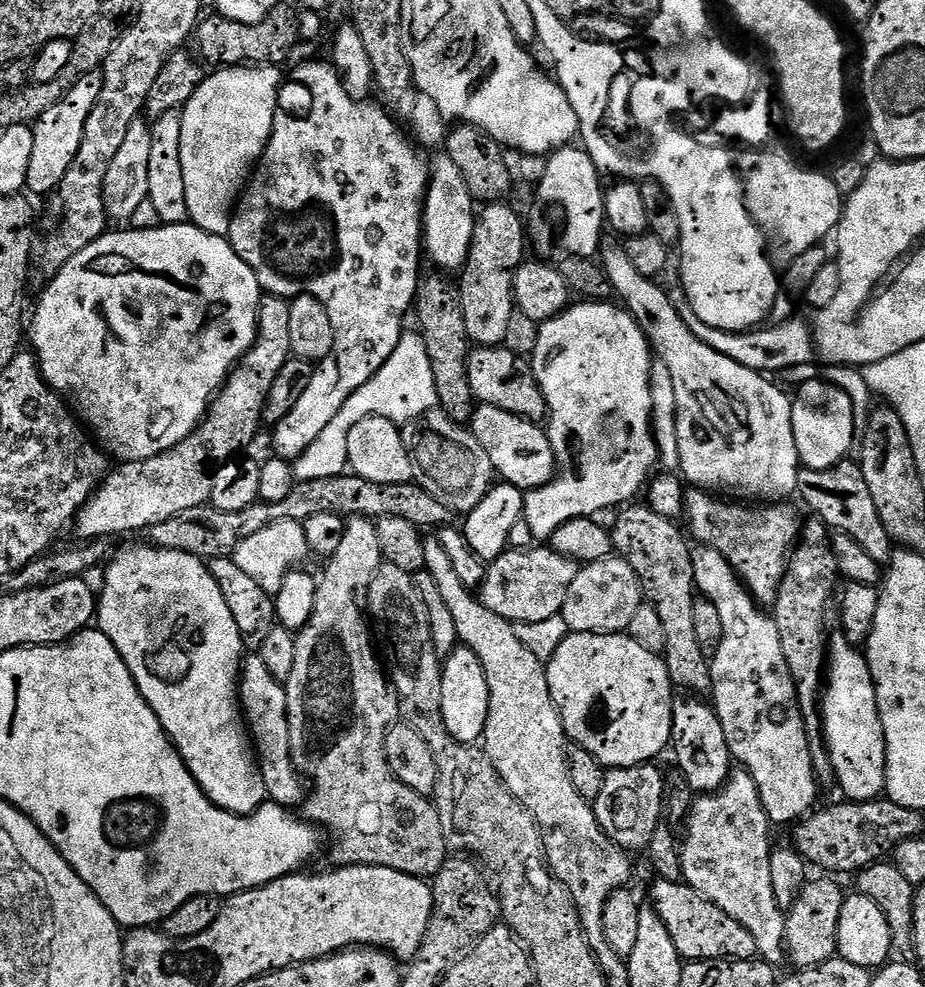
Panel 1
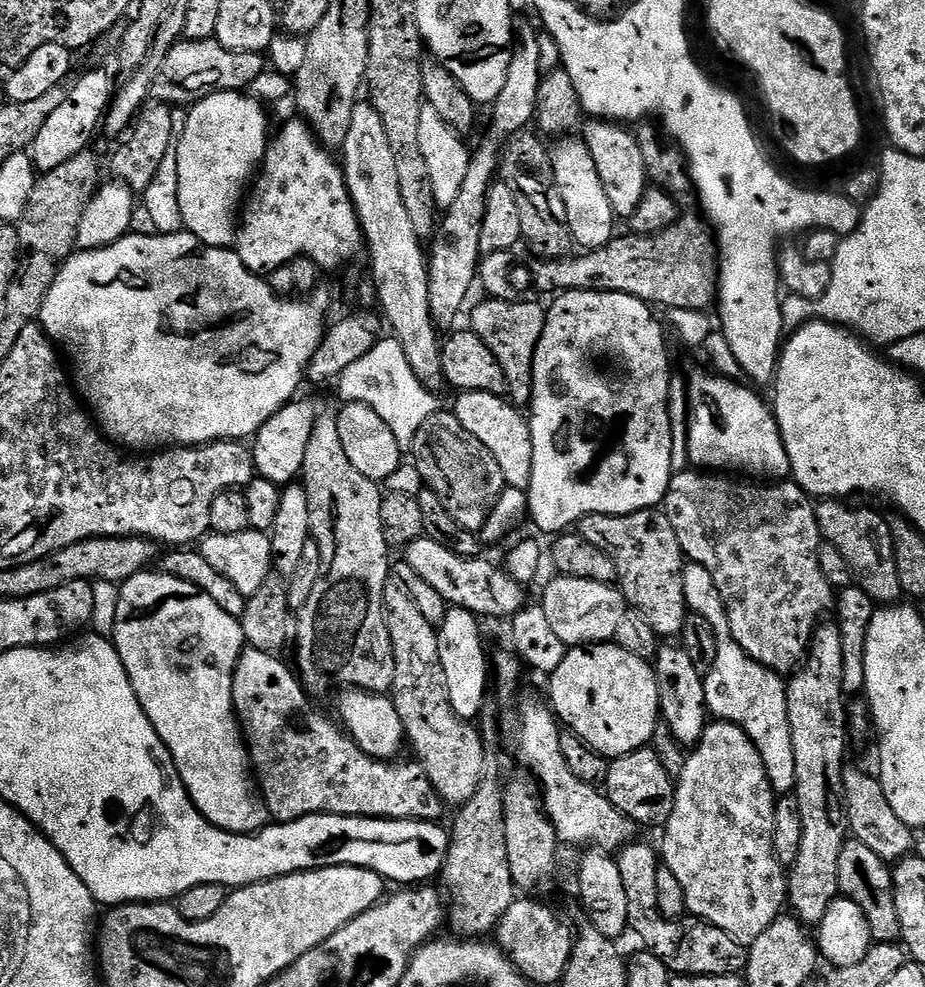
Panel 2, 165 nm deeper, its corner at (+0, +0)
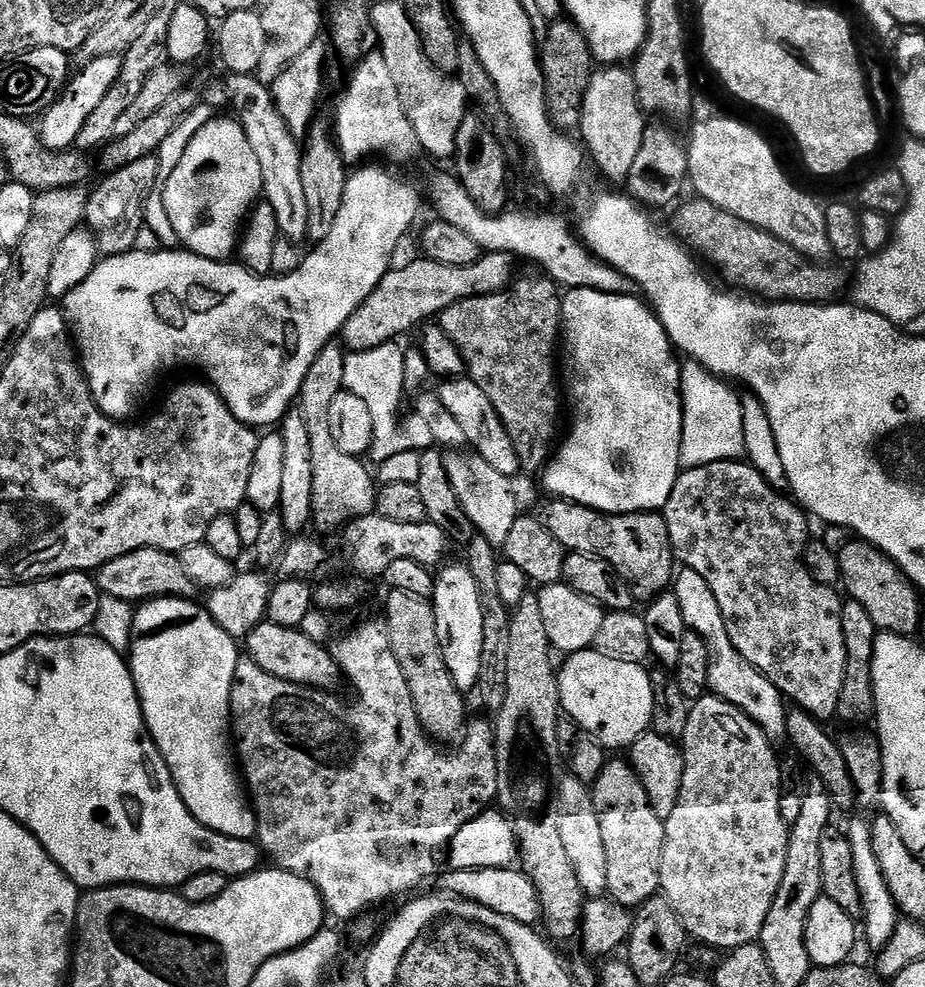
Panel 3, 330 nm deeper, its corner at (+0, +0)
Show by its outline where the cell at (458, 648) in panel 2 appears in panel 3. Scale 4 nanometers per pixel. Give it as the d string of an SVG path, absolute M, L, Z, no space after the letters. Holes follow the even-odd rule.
M463 563L450 564L439 569L430 603L436 612L438 642L442 646L442 658L446 658L446 670L450 670L454 686L468 694L475 689L478 669L482 666L482 602L468 567Z

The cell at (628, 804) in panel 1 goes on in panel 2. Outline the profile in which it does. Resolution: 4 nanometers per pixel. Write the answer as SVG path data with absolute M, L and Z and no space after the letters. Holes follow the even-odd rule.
M651 746L634 750L625 756L617 756L609 763L606 782L602 785L610 803L626 818L638 826L668 823L674 810L676 786L672 777L666 774L665 767L658 760L658 754Z

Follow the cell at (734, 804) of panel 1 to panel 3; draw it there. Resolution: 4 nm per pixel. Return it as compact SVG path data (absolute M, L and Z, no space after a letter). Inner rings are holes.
M711 694L703 696L689 707L689 722L682 739L684 753L684 773L682 774L682 790L678 794L678 806L674 806L674 814L664 821L664 849L662 850L662 870L660 871L659 891L674 906L678 918L682 918L682 926L689 937L701 945L713 950L731 950L743 944L755 944L759 941L762 922L766 922L766 914L770 914L770 906L774 906L774 894L778 894L778 886L782 886L782 870L786 870L786 850L788 849L788 833L790 826L782 818L780 805L780 765L776 760L773 741L764 735L762 729L752 721L745 712L730 706L725 700Z

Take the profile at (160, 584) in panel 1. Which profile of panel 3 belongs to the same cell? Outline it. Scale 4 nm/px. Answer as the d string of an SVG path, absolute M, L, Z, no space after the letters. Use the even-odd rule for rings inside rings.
M167 596L161 600L149 600L137 607L133 614L133 634L130 649L130 667L132 677L136 683L136 693L140 695L140 705L144 711L144 720L148 724L148 732L152 736L152 741L158 746L162 758L168 763L168 769L172 771L172 780L180 792L182 802L210 830L214 830L223 836L238 838L239 840L252 840L256 834L256 812L252 809L250 797L246 791L246 785L238 771L237 761L234 759L234 740L230 735L230 717L232 715L232 683L238 662L242 659L242 652L238 649L237 641L232 639L218 622L209 615L207 609L202 607L196 600L181 600L178 596Z

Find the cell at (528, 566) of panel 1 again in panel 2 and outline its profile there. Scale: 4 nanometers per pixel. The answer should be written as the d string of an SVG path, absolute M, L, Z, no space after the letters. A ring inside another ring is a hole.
M422 535L417 540L403 549L403 563L409 564L418 573L418 578L423 578L451 607L465 608L474 613L478 618L484 616L506 616L512 618L518 611L525 607L525 585L517 582L508 571L496 564L491 564L485 558L462 558L446 550L446 546L438 546L428 536Z

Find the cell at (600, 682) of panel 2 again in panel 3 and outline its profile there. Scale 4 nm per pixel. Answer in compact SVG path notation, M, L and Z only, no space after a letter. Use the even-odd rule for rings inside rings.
M594 650L571 653L558 673L560 707L567 719L578 722L606 750L631 749L632 743L652 726L654 692L649 673L644 664L618 662Z

